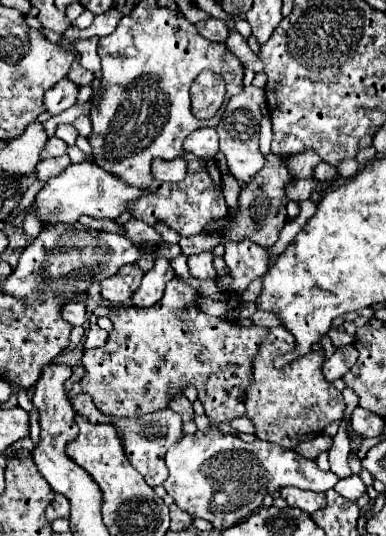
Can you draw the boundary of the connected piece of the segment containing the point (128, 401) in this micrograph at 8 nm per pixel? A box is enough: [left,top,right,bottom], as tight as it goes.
[80,277,268,423]

